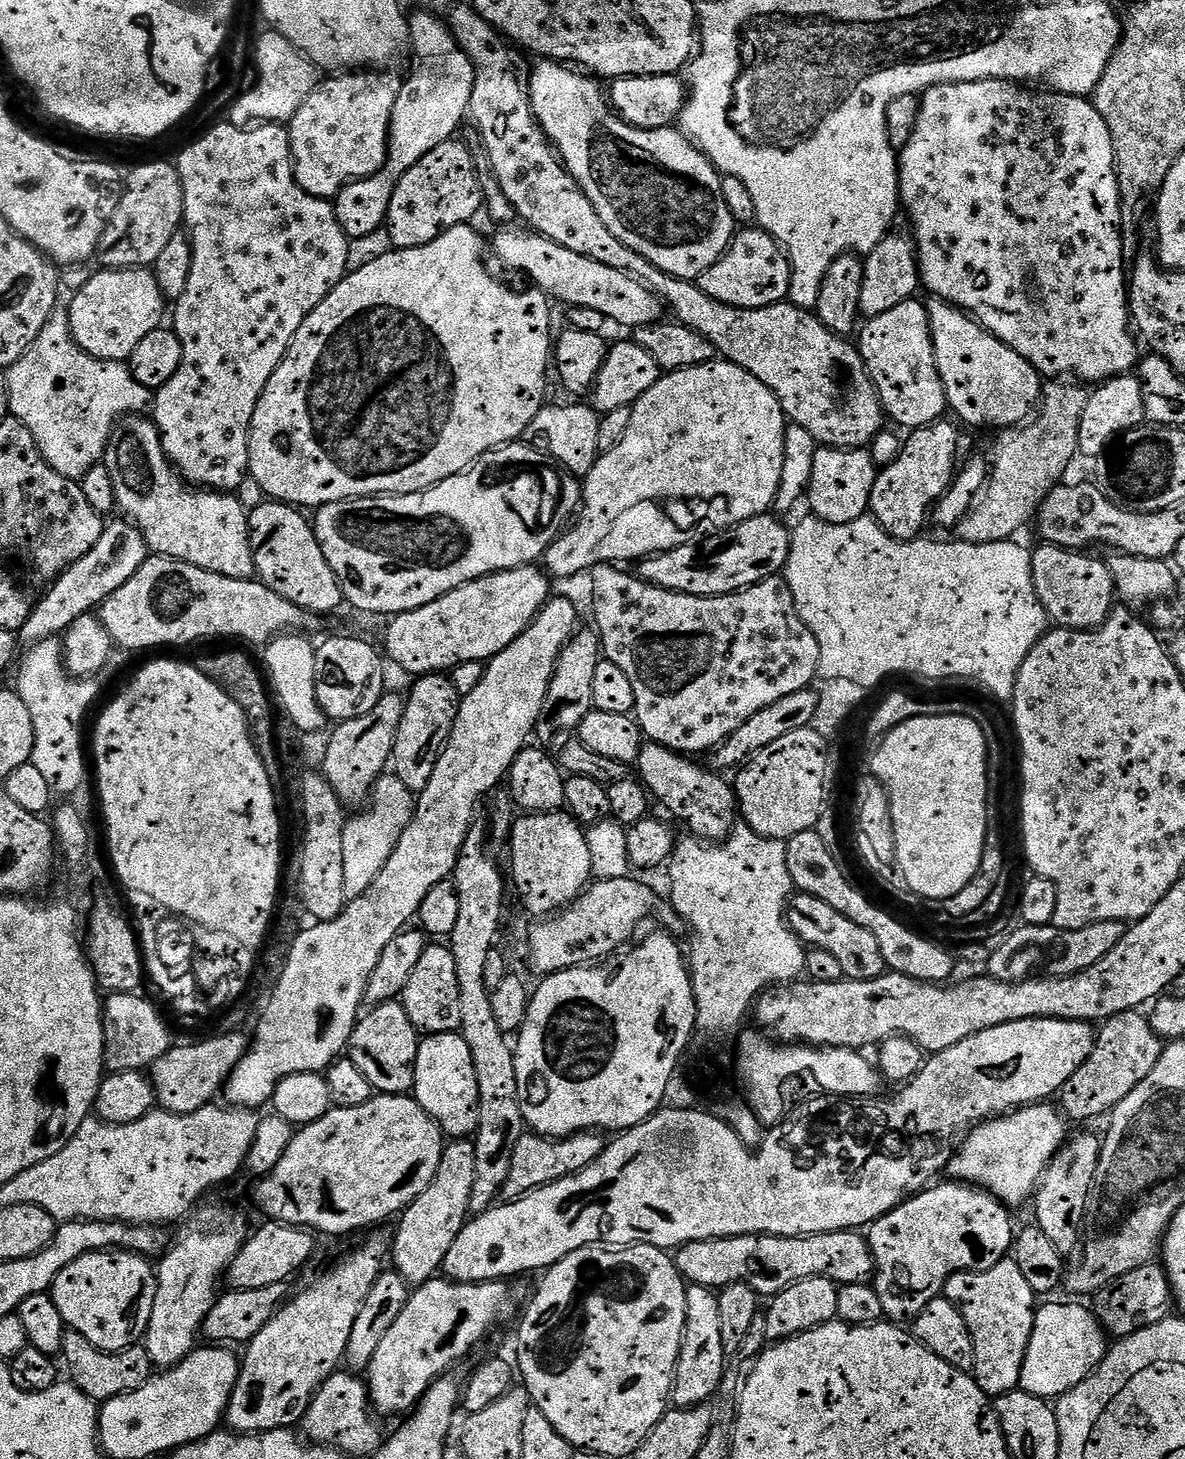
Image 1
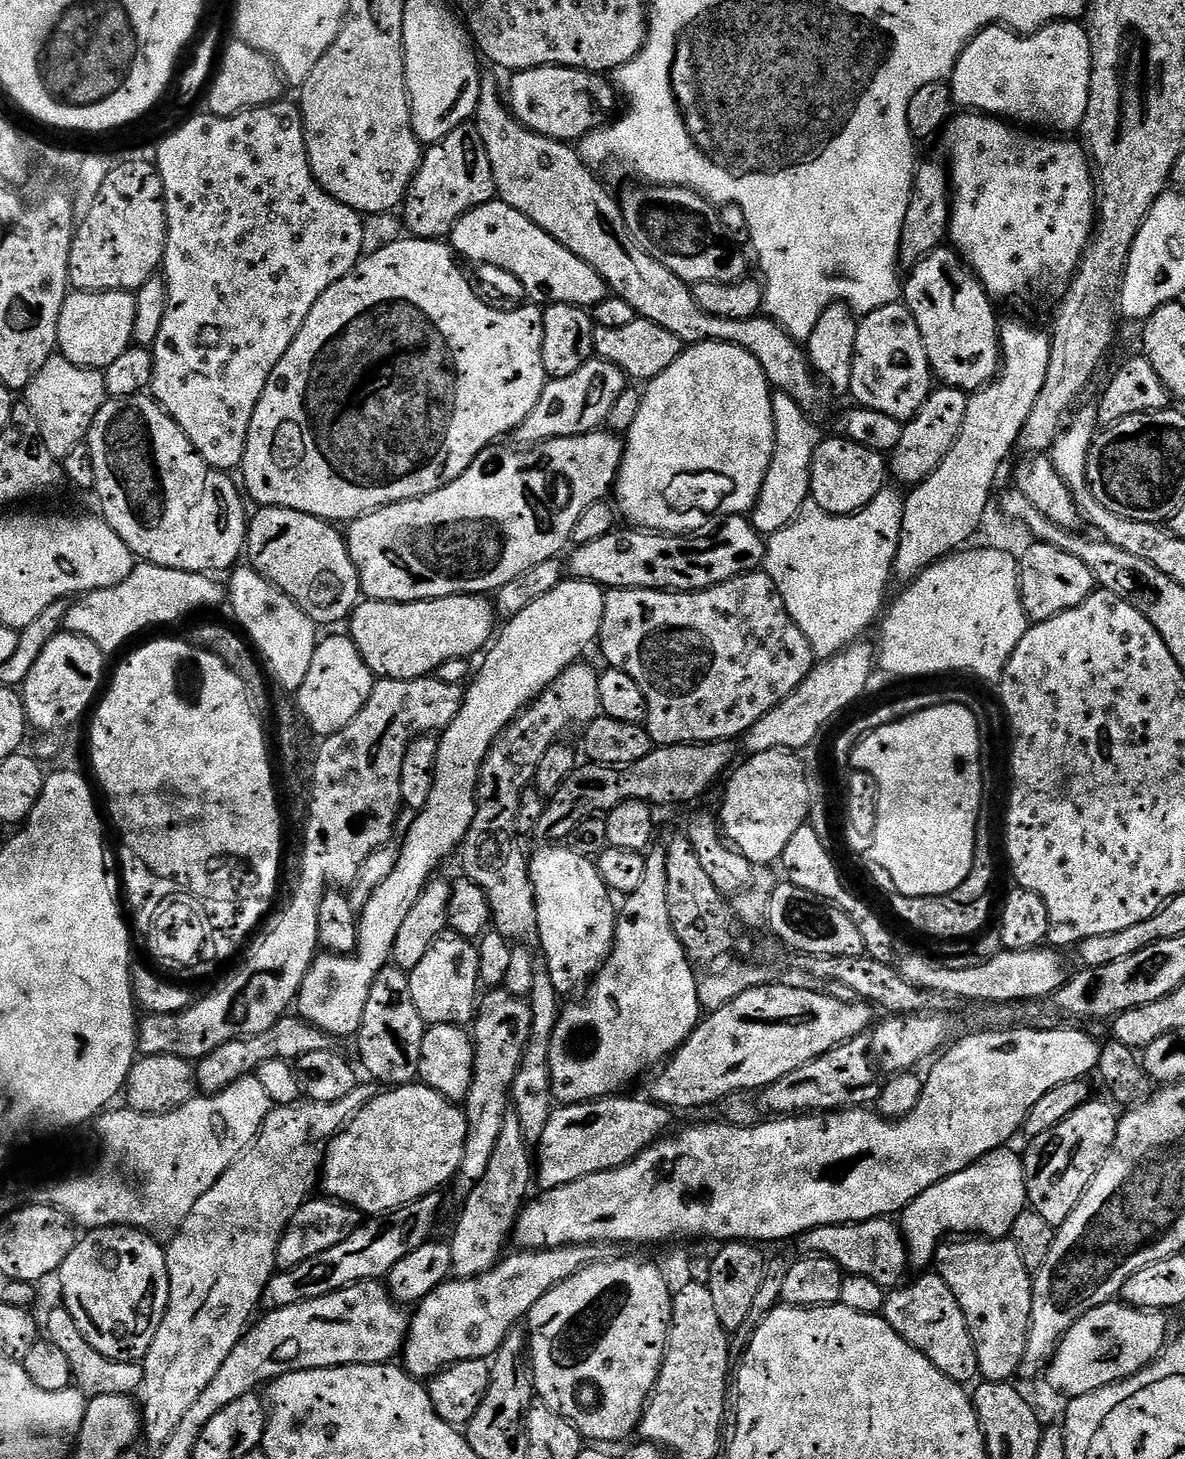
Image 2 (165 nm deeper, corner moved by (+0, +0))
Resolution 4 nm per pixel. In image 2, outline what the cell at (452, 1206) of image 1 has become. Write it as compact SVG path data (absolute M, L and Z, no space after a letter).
M503 986L493 987L483 993L475 1021L470 1028L476 1057L470 1090L462 1102L466 1118L466 1150L462 1154L458 1181L464 1190L477 1184L482 1174L486 1174L486 1166L490 1166L490 1154L494 1154L494 1145L498 1142L504 1115L510 1110L512 1083L520 1069L531 1025L532 1006L527 999L515 996Z

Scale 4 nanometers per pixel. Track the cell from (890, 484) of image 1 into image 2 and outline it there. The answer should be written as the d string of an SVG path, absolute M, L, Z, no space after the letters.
M933 387L918 414L903 425L901 440L890 453L890 472L893 477L897 476L907 486L915 486L938 470L942 458L950 454L950 446L954 446L958 438L958 430L966 418L968 397L969 393L961 388Z

